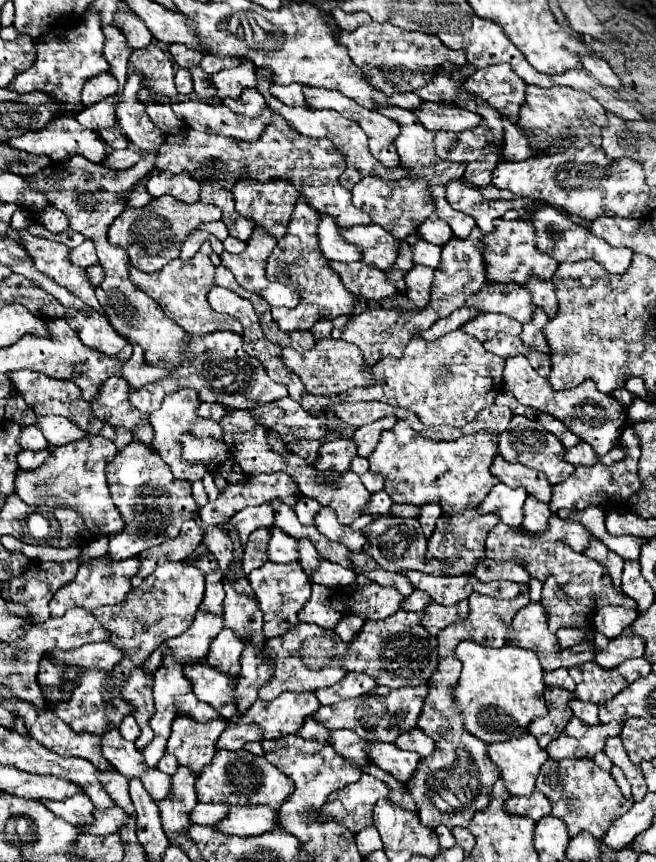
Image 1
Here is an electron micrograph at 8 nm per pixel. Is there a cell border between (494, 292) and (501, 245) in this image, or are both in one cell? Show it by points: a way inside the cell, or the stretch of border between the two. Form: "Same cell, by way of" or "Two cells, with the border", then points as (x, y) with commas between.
Two cells, with the border (487, 282), (496, 282), (501, 284), (512, 282), (524, 286)

